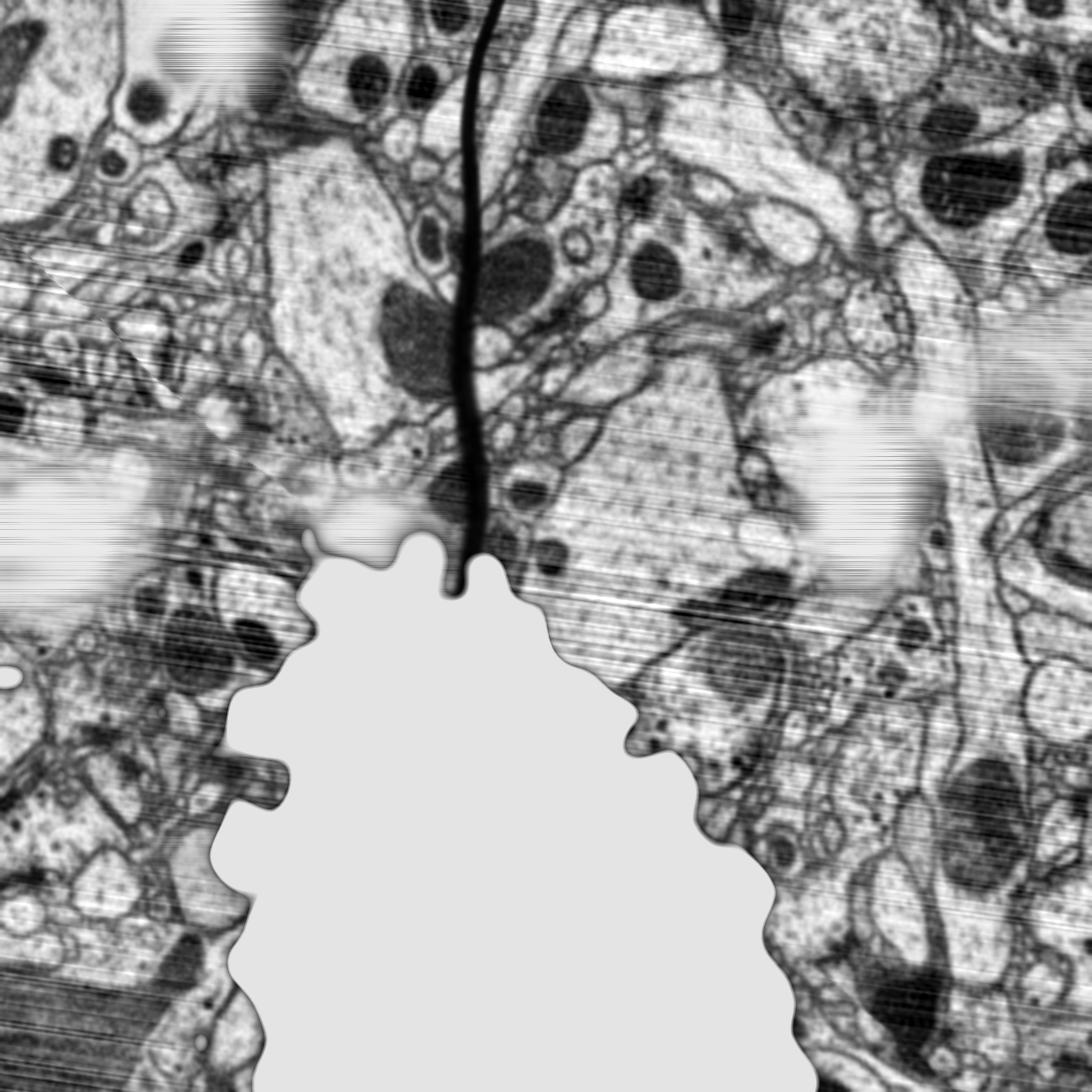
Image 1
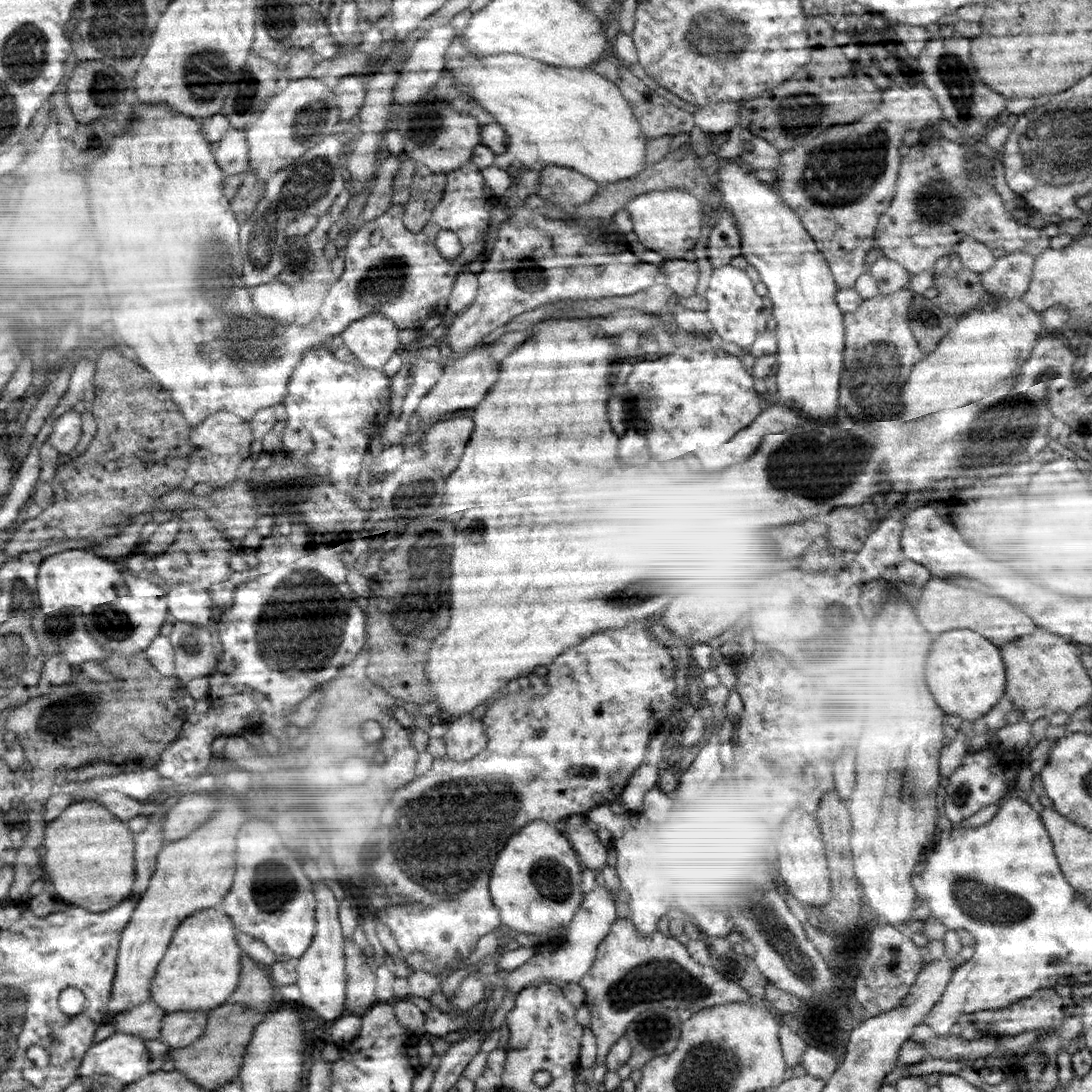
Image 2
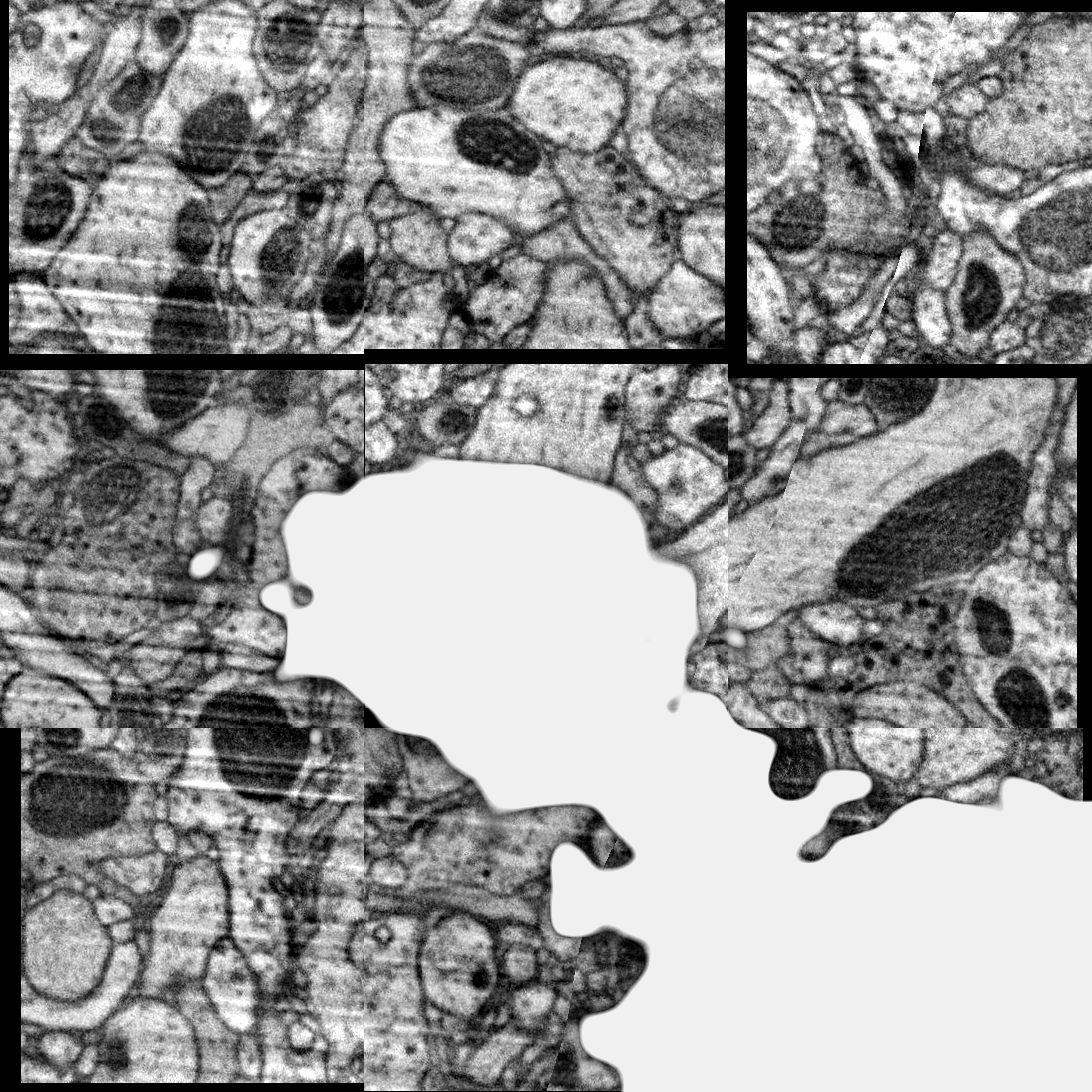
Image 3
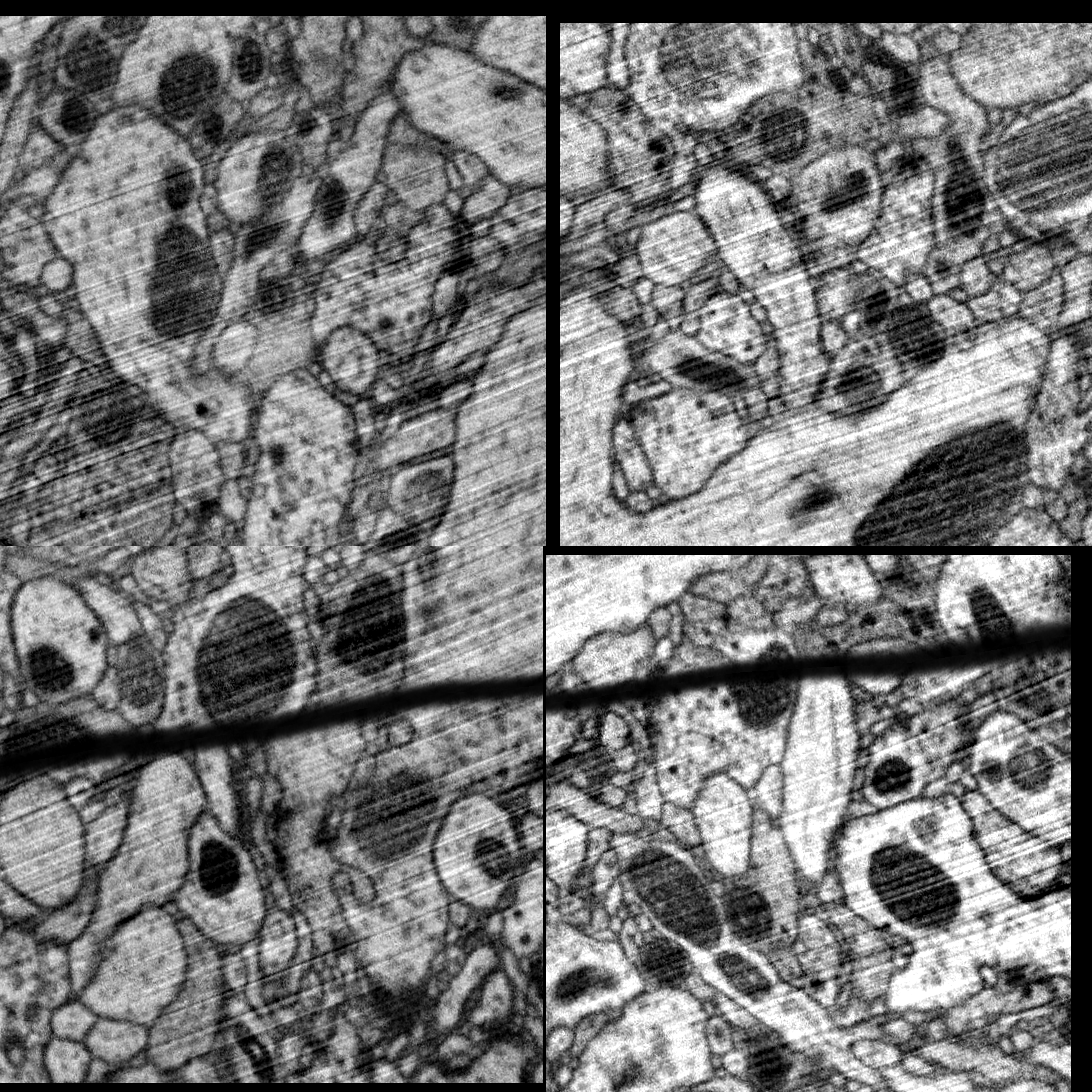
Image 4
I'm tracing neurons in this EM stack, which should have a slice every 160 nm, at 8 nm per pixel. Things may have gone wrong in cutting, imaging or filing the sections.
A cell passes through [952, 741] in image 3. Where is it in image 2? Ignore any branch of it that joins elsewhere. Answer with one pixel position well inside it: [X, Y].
[1045, 675]

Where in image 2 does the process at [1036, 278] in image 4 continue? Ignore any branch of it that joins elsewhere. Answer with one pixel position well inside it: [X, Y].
[936, 204]

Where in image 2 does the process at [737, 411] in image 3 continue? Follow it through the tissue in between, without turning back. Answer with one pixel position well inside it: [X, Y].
[736, 311]

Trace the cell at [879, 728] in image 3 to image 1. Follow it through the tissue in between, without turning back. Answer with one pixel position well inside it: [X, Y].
[1065, 703]

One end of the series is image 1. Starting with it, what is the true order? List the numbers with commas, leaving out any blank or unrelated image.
1, 2, 4, 3

